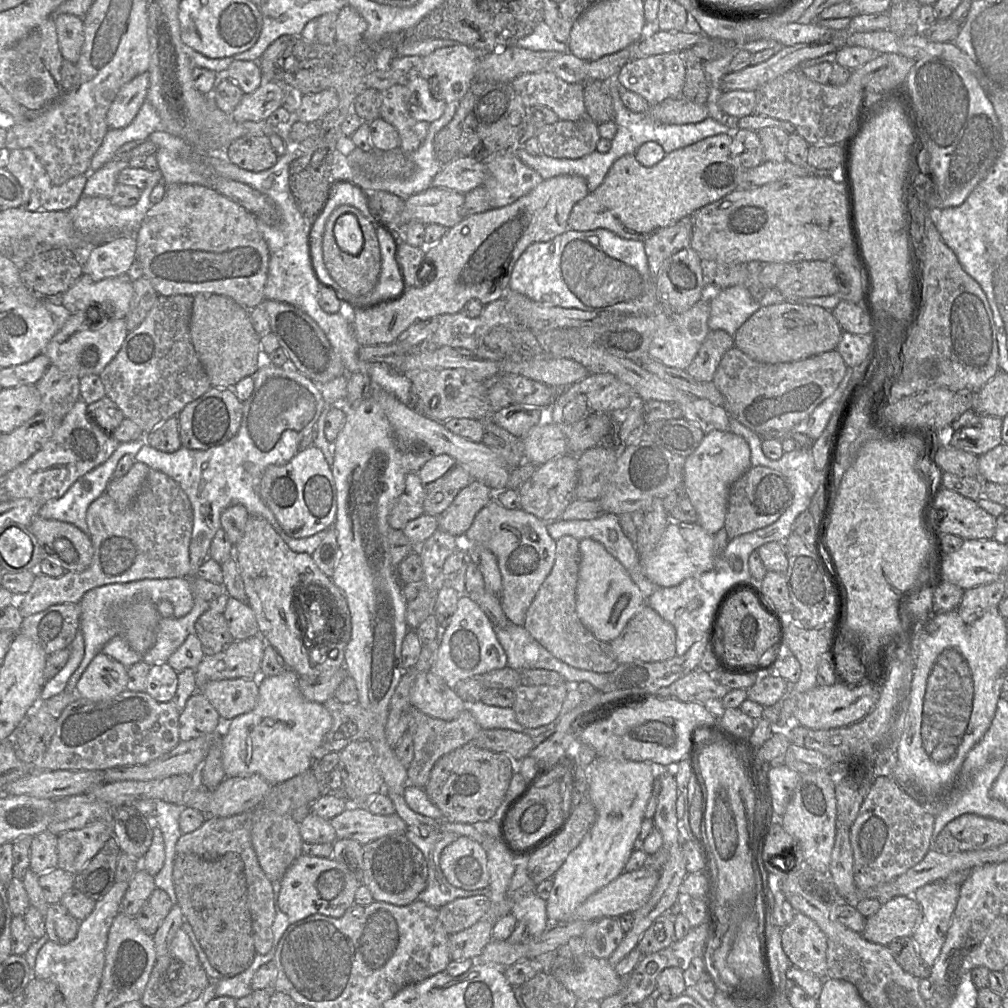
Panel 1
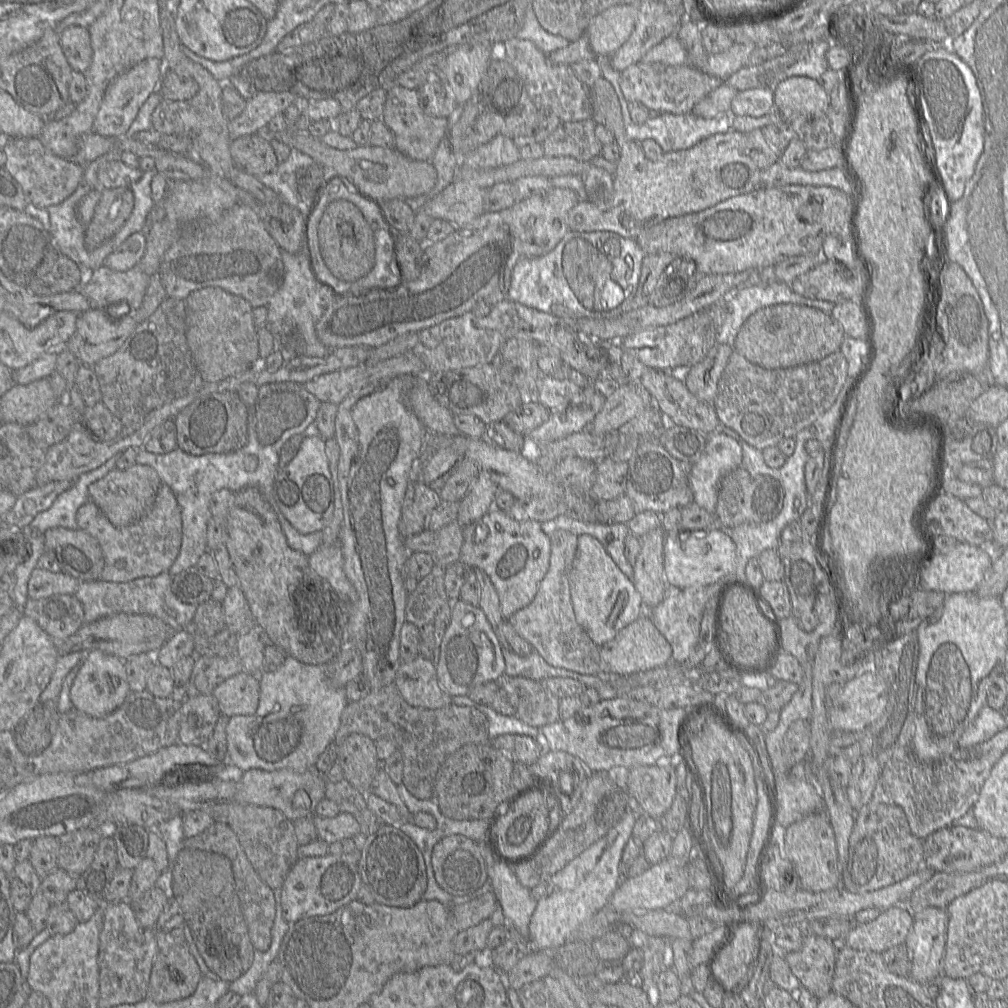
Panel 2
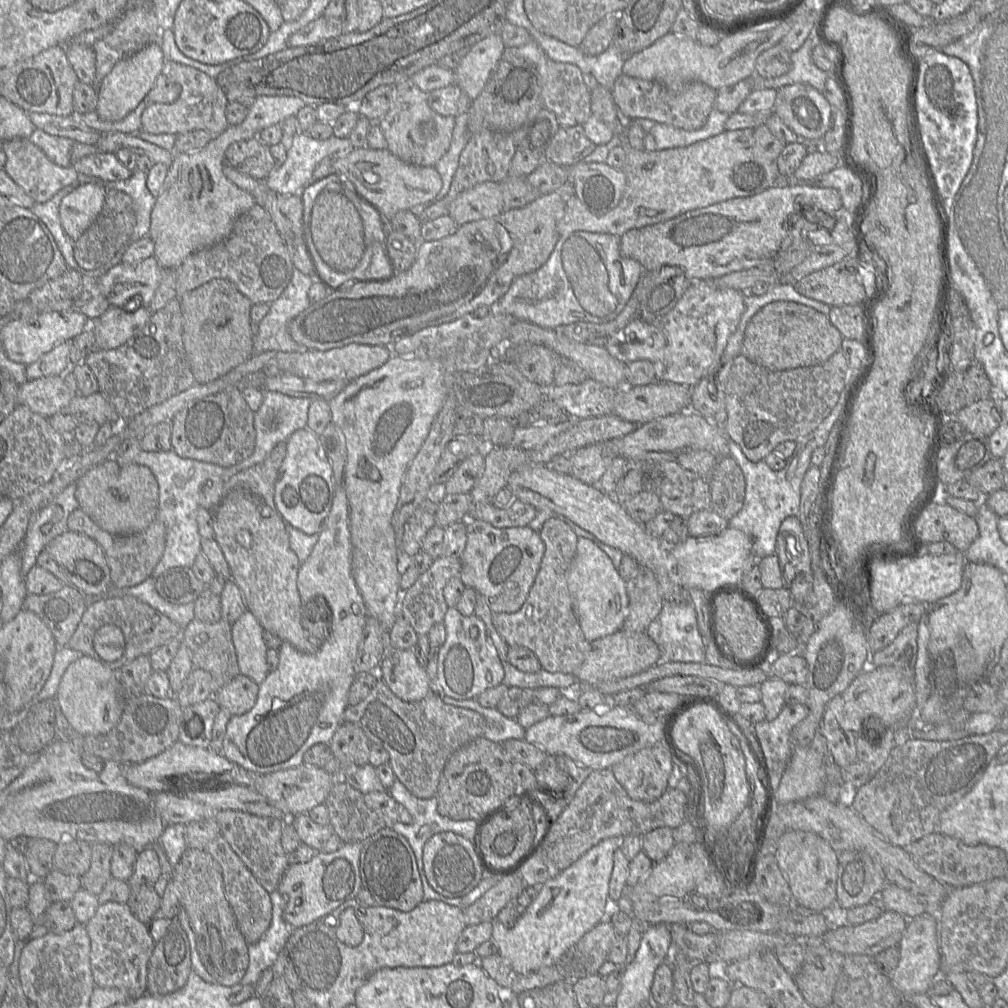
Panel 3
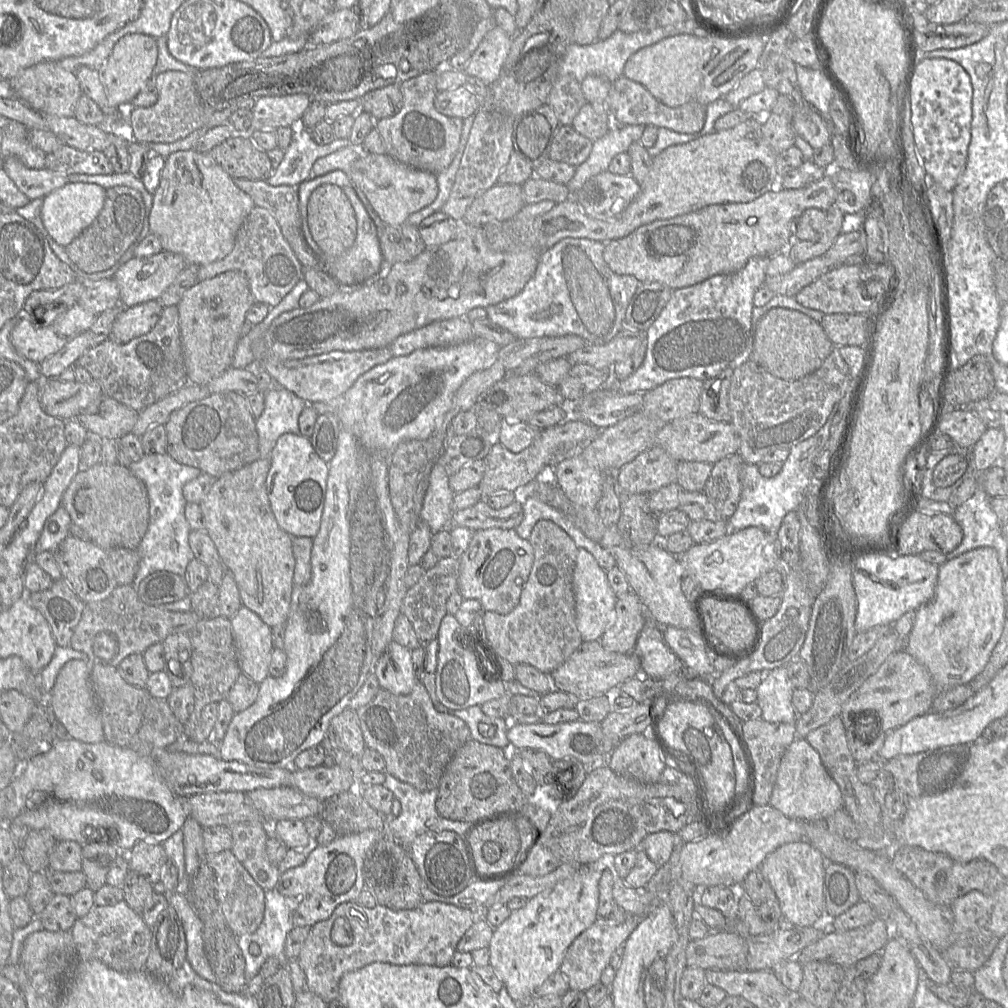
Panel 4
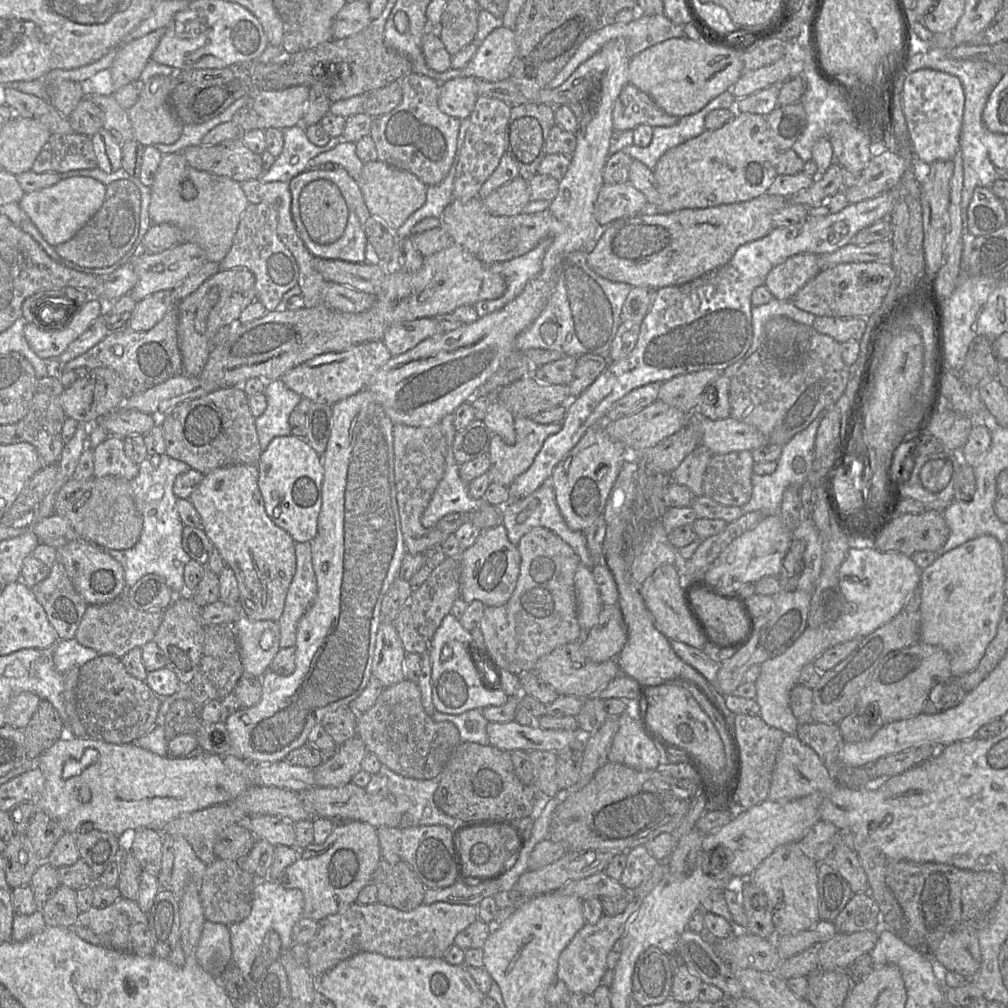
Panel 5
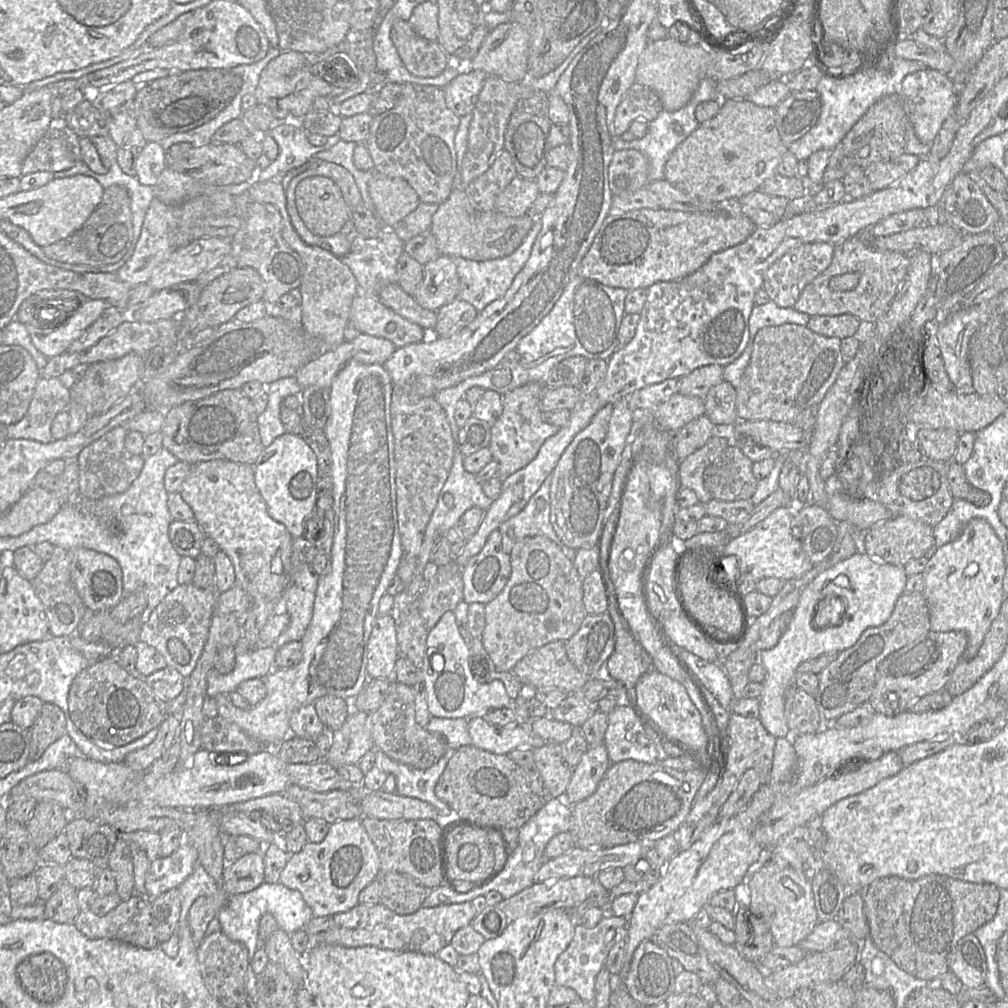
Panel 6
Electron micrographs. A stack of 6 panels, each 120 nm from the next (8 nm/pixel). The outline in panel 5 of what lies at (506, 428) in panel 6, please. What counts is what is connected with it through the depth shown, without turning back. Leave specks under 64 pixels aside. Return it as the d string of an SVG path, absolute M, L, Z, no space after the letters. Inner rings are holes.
M515 417L514 427L516 441L513 445L506 444L499 435L494 435L488 451L490 468L487 473L491 482L506 487L530 468L544 441L549 436L559 433L562 429L562 423L538 424L530 417Z

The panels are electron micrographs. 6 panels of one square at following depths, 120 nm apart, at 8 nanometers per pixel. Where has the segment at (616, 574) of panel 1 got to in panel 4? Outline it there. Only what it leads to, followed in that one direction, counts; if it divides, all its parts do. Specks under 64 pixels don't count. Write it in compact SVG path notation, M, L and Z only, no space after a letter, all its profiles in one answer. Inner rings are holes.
M578 548L573 573L576 625L583 641L599 640L615 620L617 596L611 588L607 571L599 566L593 555L584 548Z

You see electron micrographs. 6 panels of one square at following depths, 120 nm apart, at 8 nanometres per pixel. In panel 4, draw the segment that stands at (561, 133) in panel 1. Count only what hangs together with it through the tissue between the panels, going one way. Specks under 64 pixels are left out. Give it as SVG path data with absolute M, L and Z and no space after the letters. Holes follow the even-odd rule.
M560 125L556 130L548 156L551 160L577 167L587 160L592 145L592 141L580 135L572 126Z

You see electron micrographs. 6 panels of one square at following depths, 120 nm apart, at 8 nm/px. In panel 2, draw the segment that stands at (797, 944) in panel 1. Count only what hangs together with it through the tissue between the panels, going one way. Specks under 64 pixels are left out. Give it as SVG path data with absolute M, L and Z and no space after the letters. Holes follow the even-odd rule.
M807 933L800 949L784 954L792 973L818 999L832 991L837 943L828 938Z

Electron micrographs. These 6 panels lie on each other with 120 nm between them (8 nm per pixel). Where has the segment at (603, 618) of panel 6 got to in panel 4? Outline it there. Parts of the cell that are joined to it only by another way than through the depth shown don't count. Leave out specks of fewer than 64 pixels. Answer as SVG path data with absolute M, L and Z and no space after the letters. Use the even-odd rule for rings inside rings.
M633 591L618 596L615 620L599 641L612 652L633 652L638 636L646 621L646 607Z

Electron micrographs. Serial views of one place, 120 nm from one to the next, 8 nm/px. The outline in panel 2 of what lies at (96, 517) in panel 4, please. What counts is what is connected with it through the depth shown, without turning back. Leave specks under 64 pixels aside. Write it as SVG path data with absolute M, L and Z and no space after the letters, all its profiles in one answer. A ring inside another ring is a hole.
M135 463L125 470L112 469L88 487L90 501L98 506L115 527L128 526L141 519L152 507L161 480L149 465Z

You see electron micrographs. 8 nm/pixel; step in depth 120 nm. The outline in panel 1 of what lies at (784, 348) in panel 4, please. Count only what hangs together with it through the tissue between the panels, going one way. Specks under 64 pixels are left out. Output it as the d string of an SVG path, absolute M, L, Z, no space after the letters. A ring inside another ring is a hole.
M783 302L761 307L733 335L737 347L751 359L766 364L794 362L837 348L842 329L832 311L816 305Z

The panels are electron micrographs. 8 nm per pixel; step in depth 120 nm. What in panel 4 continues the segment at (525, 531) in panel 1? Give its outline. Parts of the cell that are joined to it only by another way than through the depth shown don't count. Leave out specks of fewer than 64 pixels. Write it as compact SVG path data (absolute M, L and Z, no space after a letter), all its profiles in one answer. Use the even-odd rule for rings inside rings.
M515 529L477 530L460 557L458 591L464 599L478 600L483 611L507 614L519 604L533 562L534 550L531 543L521 538Z

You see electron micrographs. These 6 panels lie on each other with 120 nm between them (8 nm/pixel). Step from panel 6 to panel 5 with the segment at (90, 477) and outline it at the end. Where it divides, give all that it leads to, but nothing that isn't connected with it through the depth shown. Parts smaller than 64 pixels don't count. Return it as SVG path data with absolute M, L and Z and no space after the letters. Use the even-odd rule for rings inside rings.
M108 436L93 449L94 477L116 476L132 481L138 475L139 465L125 454L123 440Z

